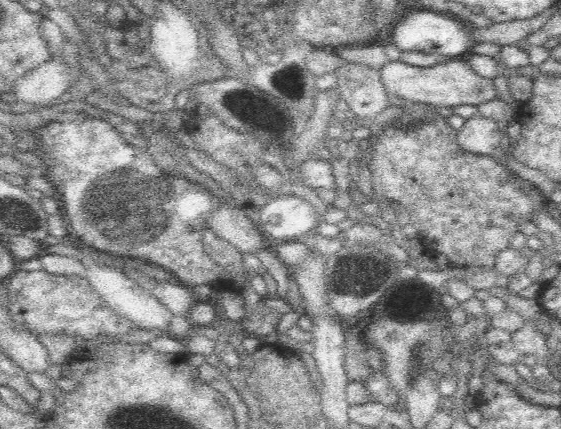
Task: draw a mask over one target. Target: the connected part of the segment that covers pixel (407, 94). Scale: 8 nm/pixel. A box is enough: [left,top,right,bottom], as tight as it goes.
[380,56,497,108]

